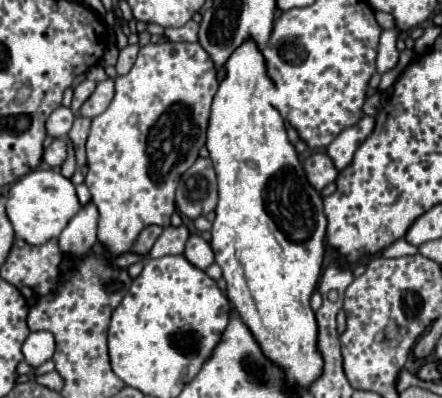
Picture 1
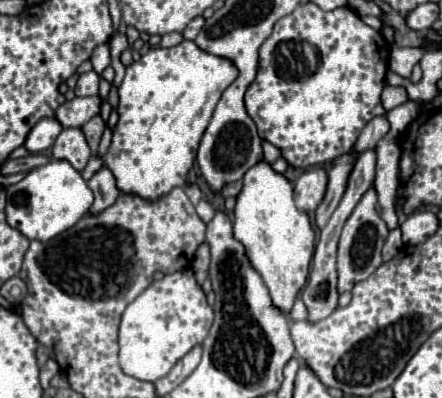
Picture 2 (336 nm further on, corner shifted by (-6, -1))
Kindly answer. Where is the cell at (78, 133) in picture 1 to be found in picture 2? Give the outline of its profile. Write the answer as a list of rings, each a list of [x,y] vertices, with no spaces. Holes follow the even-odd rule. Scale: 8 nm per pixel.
[[[100,115],[92,117],[92,119],[82,127],[82,131],[84,131],[86,139],[88,139],[90,149],[96,151],[96,149],[98,149],[98,143],[100,143],[100,137],[102,137],[102,133],[104,133],[104,121],[102,121],[102,117],[100,117]]]

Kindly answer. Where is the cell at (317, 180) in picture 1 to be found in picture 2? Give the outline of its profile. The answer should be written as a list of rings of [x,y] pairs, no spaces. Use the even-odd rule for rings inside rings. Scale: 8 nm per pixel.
[[[314,167],[304,171],[294,181],[294,201],[296,207],[304,213],[314,213],[314,209],[320,205],[324,191],[328,183],[328,173],[322,167]]]

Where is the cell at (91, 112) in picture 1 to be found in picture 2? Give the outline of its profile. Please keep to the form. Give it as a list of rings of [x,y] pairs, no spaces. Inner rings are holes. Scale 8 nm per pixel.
[[[74,97],[72,101],[62,103],[54,117],[60,121],[62,127],[82,127],[90,117],[100,113],[100,97]]]

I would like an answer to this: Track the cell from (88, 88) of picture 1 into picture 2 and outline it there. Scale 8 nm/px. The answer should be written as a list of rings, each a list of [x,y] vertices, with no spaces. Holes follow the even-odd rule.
[[[88,71],[88,73],[82,73],[78,83],[76,83],[76,95],[78,97],[86,97],[86,95],[98,95],[98,73],[96,71]]]

